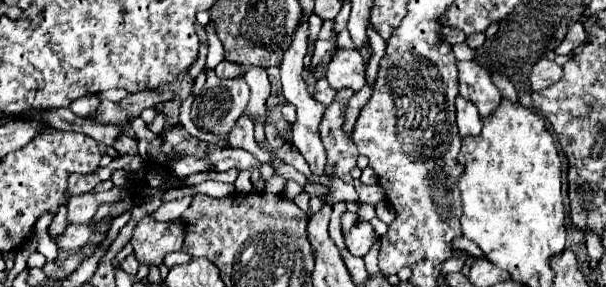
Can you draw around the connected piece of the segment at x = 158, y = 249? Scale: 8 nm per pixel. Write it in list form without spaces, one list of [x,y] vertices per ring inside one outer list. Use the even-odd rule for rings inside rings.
[[[145,216],[131,238],[137,260],[145,264],[163,264],[163,258],[183,248],[183,224],[179,220],[159,222]]]

